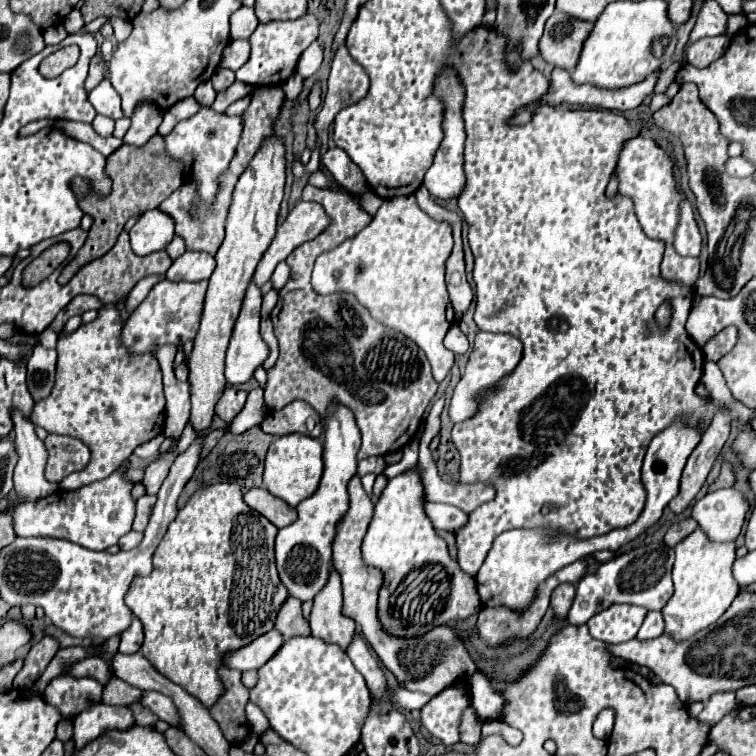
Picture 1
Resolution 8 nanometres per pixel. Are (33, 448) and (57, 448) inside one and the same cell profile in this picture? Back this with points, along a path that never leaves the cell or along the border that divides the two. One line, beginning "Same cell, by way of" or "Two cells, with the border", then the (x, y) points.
Two cells, with the border (43, 441), (48, 452), (44, 473), (45, 478), (52, 483), (58, 484)

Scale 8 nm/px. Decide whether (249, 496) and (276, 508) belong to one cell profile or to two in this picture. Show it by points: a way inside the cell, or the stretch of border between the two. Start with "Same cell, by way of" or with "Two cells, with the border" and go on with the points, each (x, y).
Same cell, by way of (263, 497)

